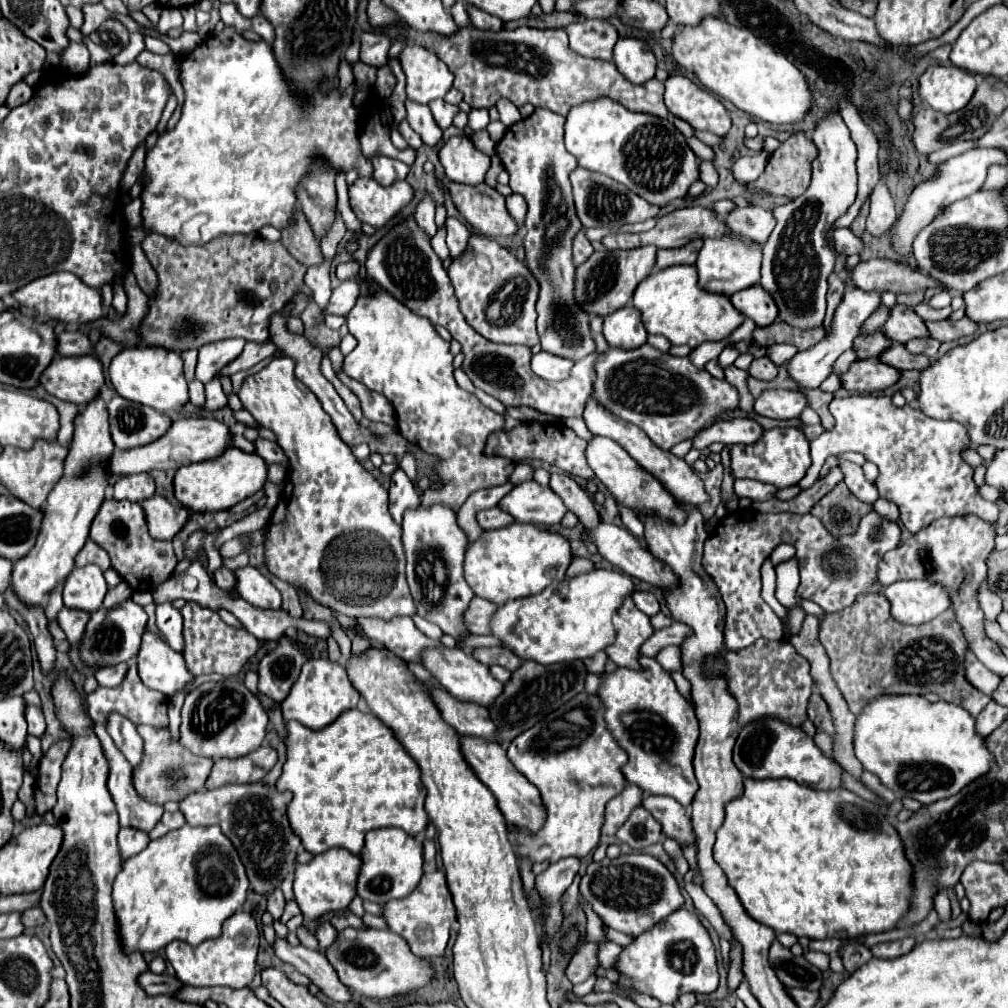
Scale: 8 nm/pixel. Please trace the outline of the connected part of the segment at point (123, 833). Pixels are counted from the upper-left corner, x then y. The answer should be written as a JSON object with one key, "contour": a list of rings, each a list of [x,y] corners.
{"contour":[[[123,827],[119,831],[119,851],[121,851],[121,859],[129,859],[133,855],[137,855],[139,851],[143,851],[143,847],[149,843],[149,835],[141,829],[133,829],[133,827]]]}

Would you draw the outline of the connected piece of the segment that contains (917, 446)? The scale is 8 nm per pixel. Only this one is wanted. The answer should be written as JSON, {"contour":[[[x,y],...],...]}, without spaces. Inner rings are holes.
{"contour":[[[855,395],[855,397],[835,397],[831,401],[831,413],[835,417],[835,427],[811,441],[813,465],[799,481],[803,489],[811,487],[825,459],[833,453],[859,451],[879,467],[877,489],[879,495],[891,499],[899,505],[901,523],[911,533],[927,527],[931,521],[953,515],[977,515],[987,521],[997,521],[999,509],[995,503],[985,501],[977,493],[973,483],[973,469],[961,459],[961,451],[971,445],[963,425],[955,421],[937,421],[927,417],[919,407],[903,405],[895,407],[891,397]]]}

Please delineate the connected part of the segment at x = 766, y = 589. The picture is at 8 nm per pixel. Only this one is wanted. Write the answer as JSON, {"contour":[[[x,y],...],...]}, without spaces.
{"contour":[[[768,558],[761,567],[762,590],[761,596],[765,602],[772,608],[781,622],[787,617],[787,610],[783,607],[775,597],[776,589],[776,573],[775,569]]]}

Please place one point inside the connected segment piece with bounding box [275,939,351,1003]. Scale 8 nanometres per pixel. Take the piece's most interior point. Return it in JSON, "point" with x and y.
{"point":[313,964]}

